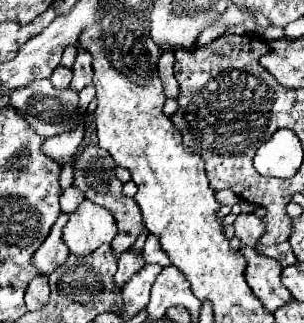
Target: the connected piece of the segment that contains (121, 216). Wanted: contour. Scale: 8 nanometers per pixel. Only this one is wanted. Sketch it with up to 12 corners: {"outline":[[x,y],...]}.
{"outline":[[77,155],[75,181],[109,209],[115,257],[145,231],[139,205],[123,195],[111,155]]}

